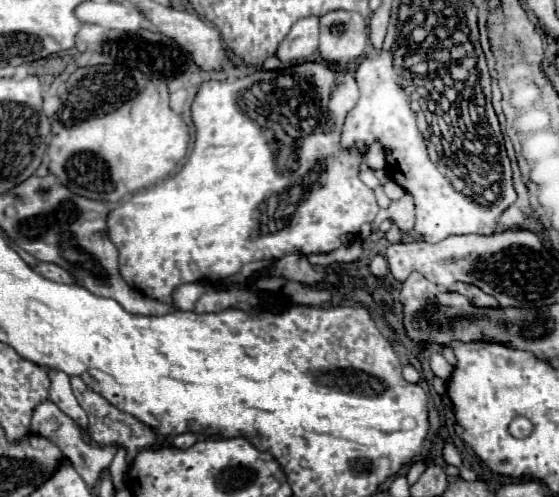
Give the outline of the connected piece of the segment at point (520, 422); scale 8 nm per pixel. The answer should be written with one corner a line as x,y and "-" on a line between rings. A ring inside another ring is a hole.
516,417
509,425
509,432
518,438
530,434
533,428
532,423
524,417

